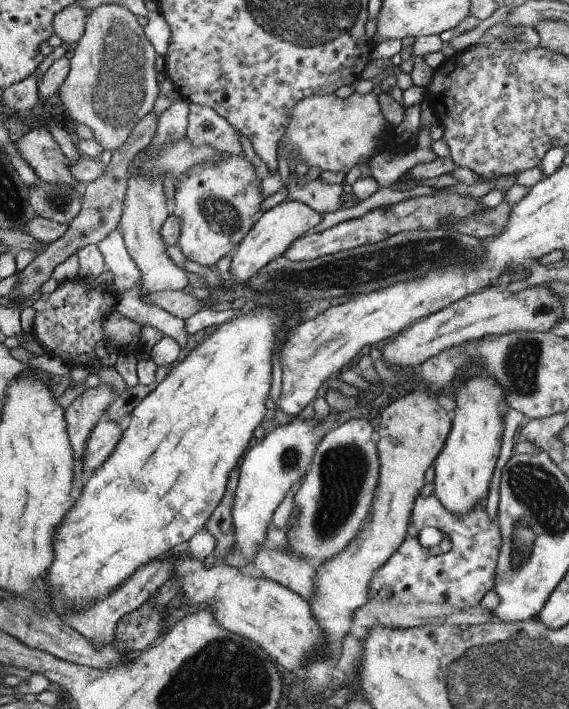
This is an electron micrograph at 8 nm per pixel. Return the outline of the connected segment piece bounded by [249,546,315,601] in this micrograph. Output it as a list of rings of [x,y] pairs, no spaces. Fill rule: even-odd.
[[[257,548],[255,560],[250,562],[253,574],[271,579],[298,594],[303,600],[311,600],[315,592],[315,570],[311,563],[289,556],[276,548]]]

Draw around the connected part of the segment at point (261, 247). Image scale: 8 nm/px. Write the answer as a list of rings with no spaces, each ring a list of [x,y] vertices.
[[[288,198],[265,211],[231,253],[233,257],[229,262],[229,274],[235,284],[247,282],[249,276],[257,274],[257,270],[261,270],[262,266],[281,256],[293,240],[301,238],[307,230],[321,222],[321,219],[322,215],[311,207]]]

